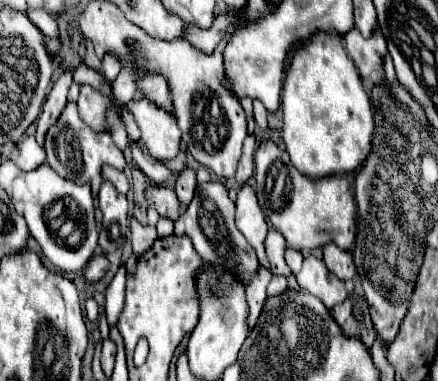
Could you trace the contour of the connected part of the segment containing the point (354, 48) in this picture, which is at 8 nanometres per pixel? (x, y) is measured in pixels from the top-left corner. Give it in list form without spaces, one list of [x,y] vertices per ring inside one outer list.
[[[352,28],[344,34],[342,44],[360,74],[366,74],[372,82],[378,82],[382,78],[382,58],[388,54],[388,50],[380,30],[374,30],[370,38],[364,38],[356,28]]]

